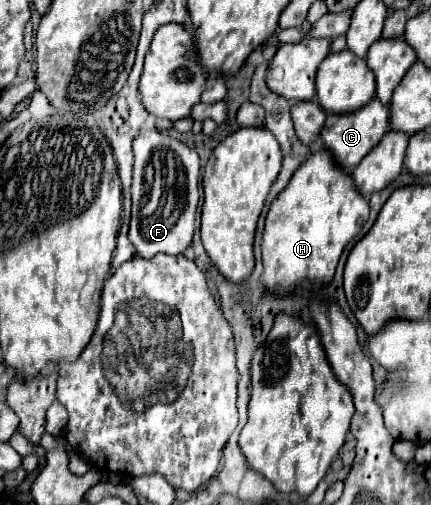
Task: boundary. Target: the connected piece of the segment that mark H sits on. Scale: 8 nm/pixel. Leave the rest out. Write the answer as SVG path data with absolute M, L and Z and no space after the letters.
M318 149L312 153L292 175L288 187L280 191L276 201L272 203L266 215L264 239L262 239L262 259L264 259L264 273L262 283L270 293L286 293L298 287L302 281L322 281L330 283L338 265L338 259L344 247L360 233L362 225L368 221L368 201L354 185L352 175L344 175L336 163L332 163L332 155L328 151Z

